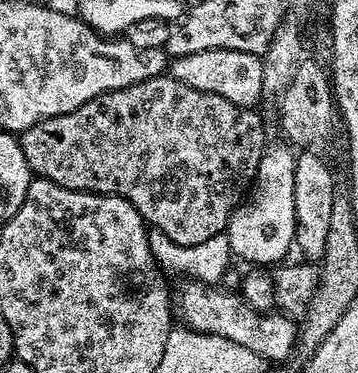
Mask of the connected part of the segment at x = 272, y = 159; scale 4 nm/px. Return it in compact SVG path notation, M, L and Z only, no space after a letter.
M286 144L264 148L263 158L259 169L255 173L255 180L239 206L231 212L225 234L228 237L229 247L236 258L251 261L255 267L271 267L274 261L282 262L287 252L292 252L295 240L295 212L293 211L293 167L296 154Z

